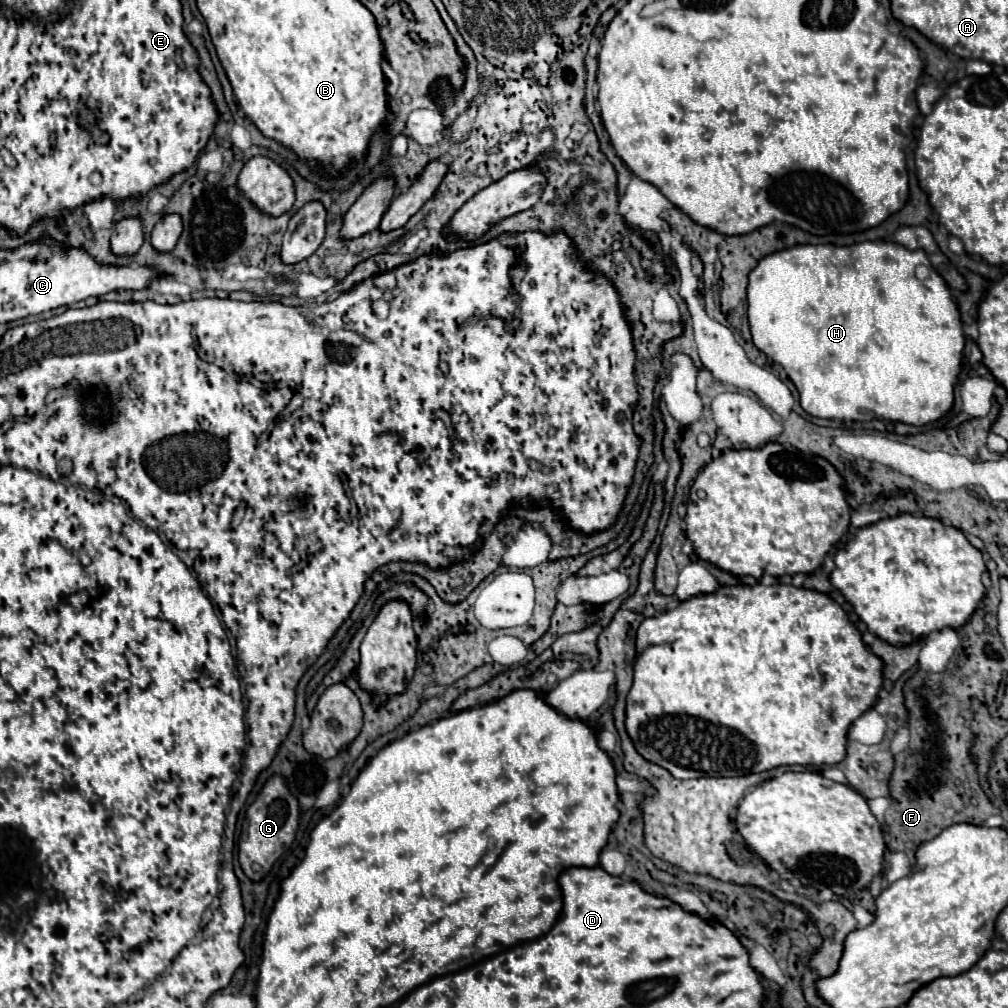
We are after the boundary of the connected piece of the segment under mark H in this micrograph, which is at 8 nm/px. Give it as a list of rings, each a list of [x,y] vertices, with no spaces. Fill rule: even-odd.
[[[864,241],[856,245],[796,245],[784,251],[776,251],[772,255],[762,257],[762,261],[748,275],[748,321],[754,345],[764,351],[774,363],[780,363],[792,383],[798,389],[800,405],[812,417],[822,419],[840,419],[840,421],[870,421],[870,419],[888,419],[902,421],[910,425],[926,425],[940,419],[950,411],[954,403],[954,385],[960,373],[964,335],[960,325],[960,313],[952,295],[946,287],[946,281],[930,269],[930,275],[920,281],[914,275],[918,265],[928,265],[926,253],[922,249],[910,251],[892,241]]]

